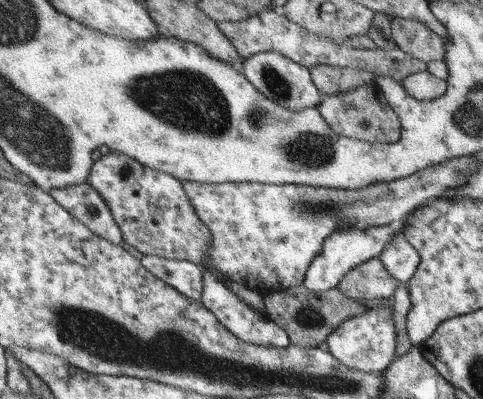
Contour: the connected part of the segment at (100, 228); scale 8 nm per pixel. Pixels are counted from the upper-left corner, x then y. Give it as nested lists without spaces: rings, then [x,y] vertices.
[[[88,183],[55,189],[50,193],[73,217],[76,217],[76,220],[83,221],[93,233],[112,244],[122,244],[122,234],[111,210],[108,210],[108,205],[98,191]]]

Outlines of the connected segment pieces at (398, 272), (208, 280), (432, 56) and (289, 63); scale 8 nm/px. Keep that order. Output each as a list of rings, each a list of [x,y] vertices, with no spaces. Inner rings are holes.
[[[398,234],[385,244],[380,260],[396,282],[407,283],[413,272],[416,272],[419,254],[402,234]]]
[[[203,271],[203,304],[210,312],[215,313],[220,322],[232,331],[240,340],[268,347],[287,347],[291,343],[287,332],[266,312],[259,311],[245,303],[235,292],[232,292],[222,281],[208,271]]]
[[[396,18],[391,20],[391,34],[399,49],[425,63],[443,60],[446,42],[418,21]]]
[[[278,51],[258,53],[242,60],[239,66],[246,78],[269,99],[278,101],[284,107],[301,111],[316,107],[322,100],[322,94],[316,89],[310,77],[309,68],[293,61]]]

